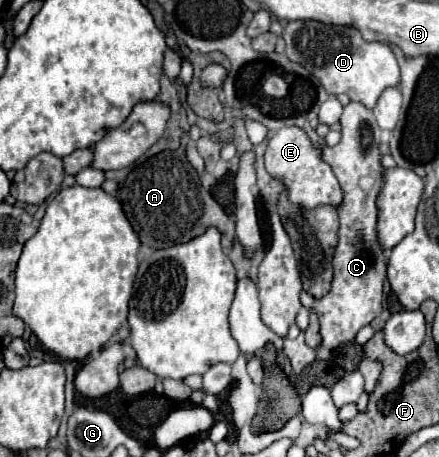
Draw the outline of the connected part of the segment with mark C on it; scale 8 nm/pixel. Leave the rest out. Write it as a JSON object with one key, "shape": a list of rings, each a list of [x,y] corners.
{"shape":[[[349,102],[341,116],[341,142],[333,148],[323,148],[325,162],[331,164],[341,188],[345,190],[343,206],[337,208],[341,228],[339,228],[339,244],[333,258],[333,282],[331,290],[313,302],[303,302],[305,308],[315,310],[321,326],[321,348],[319,356],[325,358],[333,348],[341,344],[353,342],[355,334],[369,324],[381,312],[383,302],[383,280],[387,272],[385,252],[377,244],[377,208],[375,196],[381,190],[381,128],[377,128],[377,120],[373,110],[363,104]]]}

